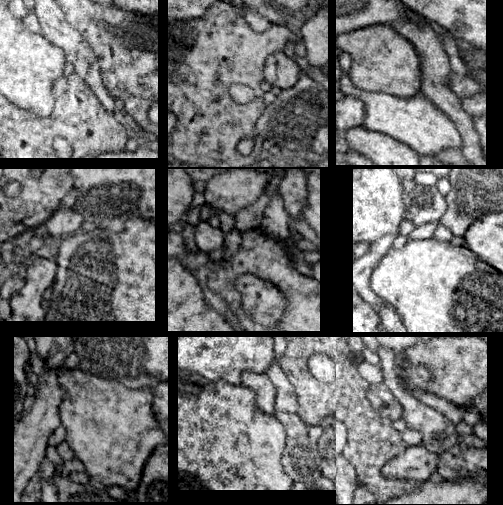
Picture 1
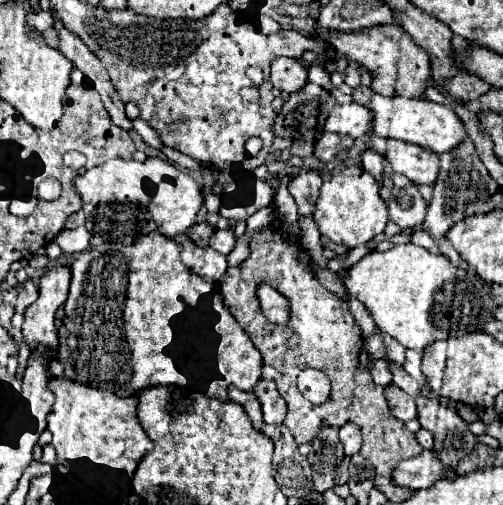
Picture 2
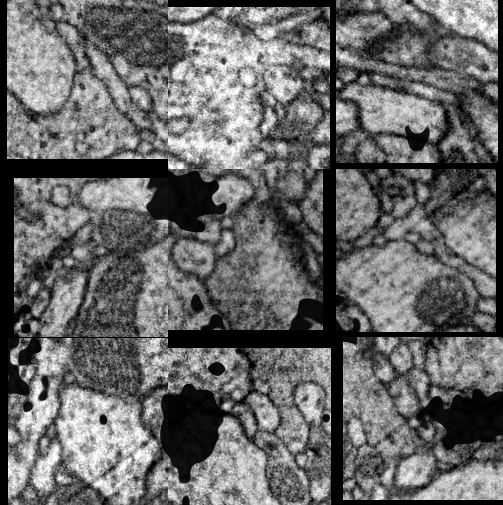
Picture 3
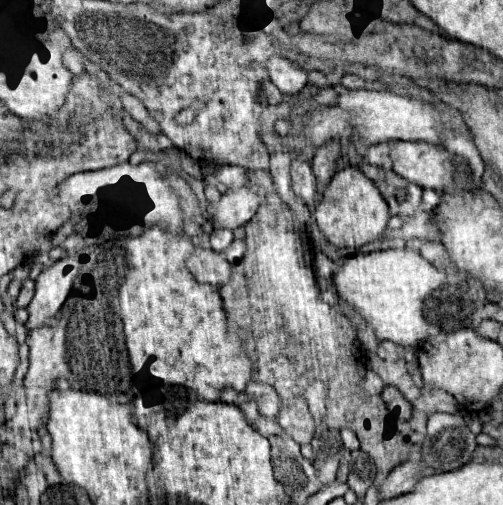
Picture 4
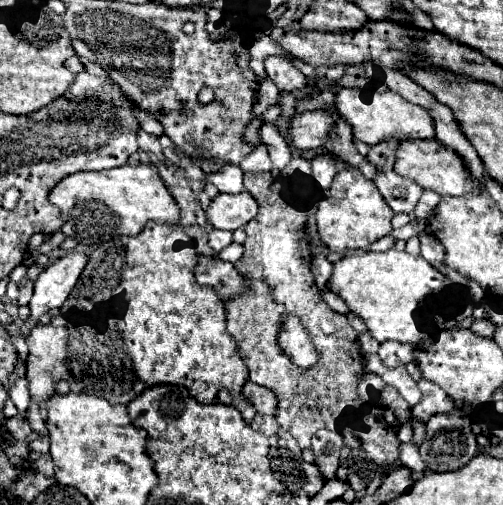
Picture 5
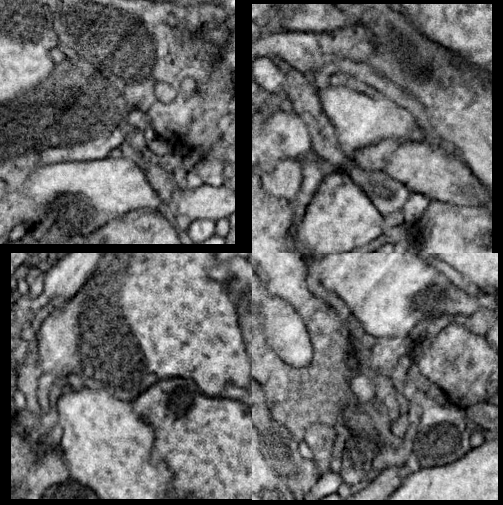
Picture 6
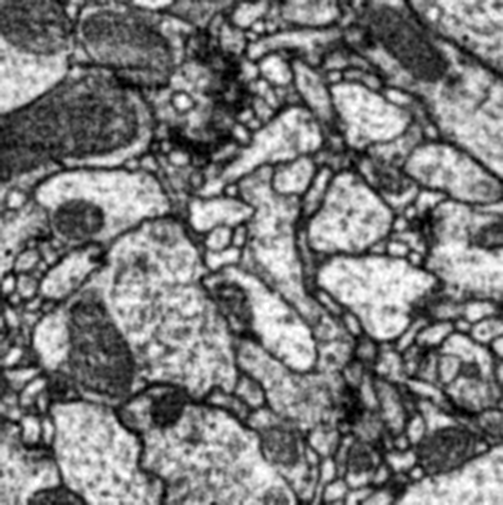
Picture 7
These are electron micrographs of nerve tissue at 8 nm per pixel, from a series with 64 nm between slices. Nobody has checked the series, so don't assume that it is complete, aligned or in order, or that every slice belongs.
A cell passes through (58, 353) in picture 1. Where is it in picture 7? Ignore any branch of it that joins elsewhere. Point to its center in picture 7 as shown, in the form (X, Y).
(64, 278)

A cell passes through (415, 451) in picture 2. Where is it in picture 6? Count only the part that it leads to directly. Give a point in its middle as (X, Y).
(317, 395)

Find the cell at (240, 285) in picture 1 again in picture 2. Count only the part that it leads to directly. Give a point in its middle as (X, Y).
(275, 307)

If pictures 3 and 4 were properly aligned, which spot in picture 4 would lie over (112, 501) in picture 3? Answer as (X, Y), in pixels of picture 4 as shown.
(104, 500)

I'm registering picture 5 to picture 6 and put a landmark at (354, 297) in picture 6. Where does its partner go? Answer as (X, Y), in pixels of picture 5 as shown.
(359, 303)

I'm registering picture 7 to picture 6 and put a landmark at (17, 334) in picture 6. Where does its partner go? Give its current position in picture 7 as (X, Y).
(7, 340)

